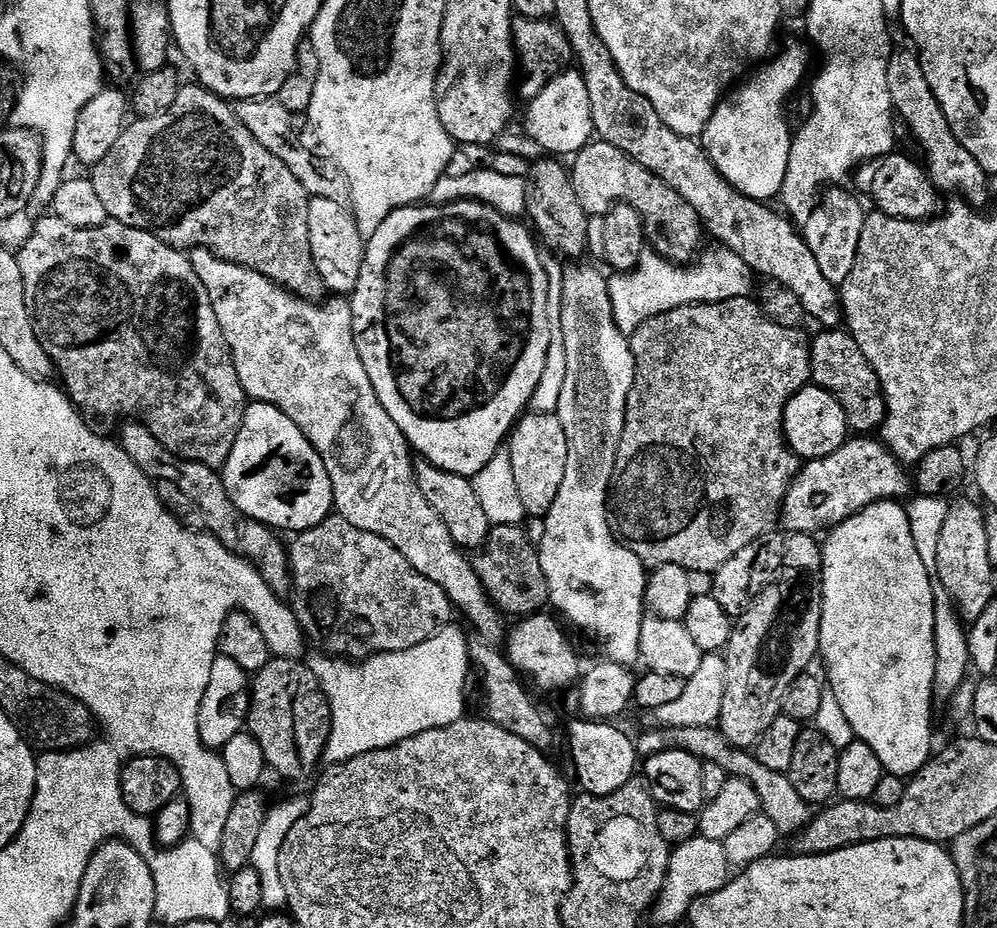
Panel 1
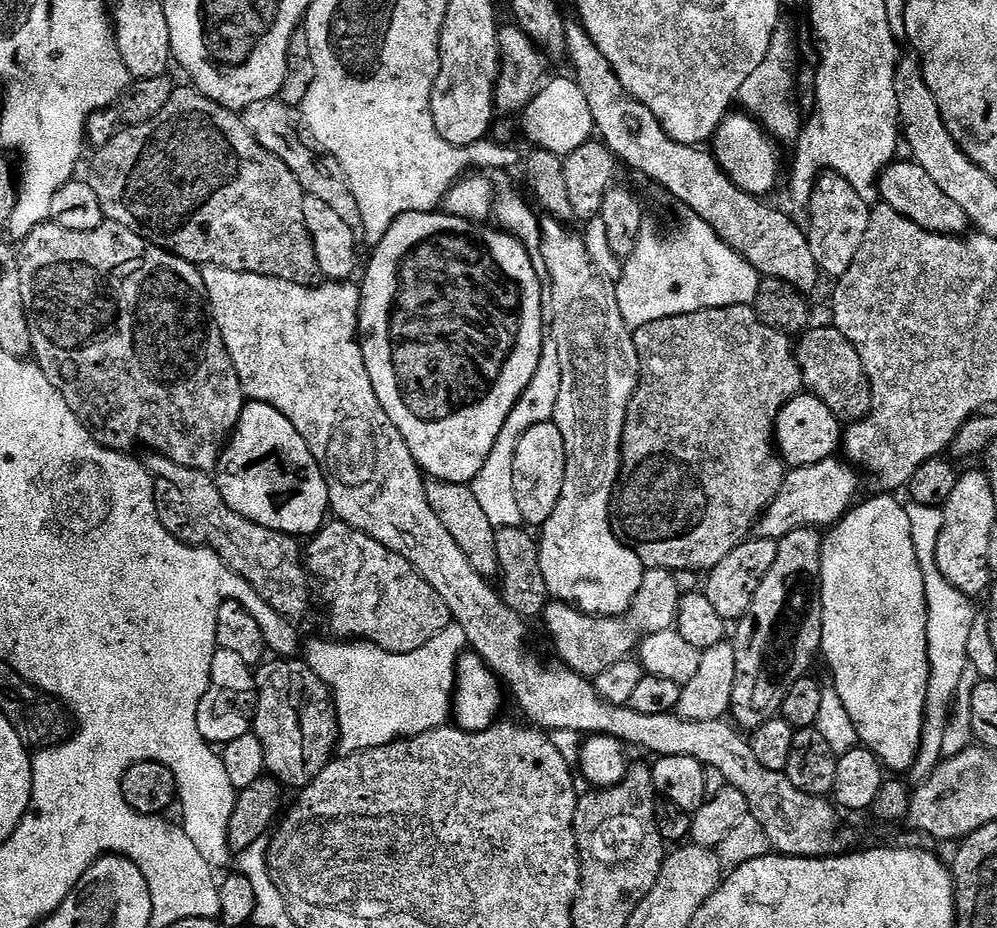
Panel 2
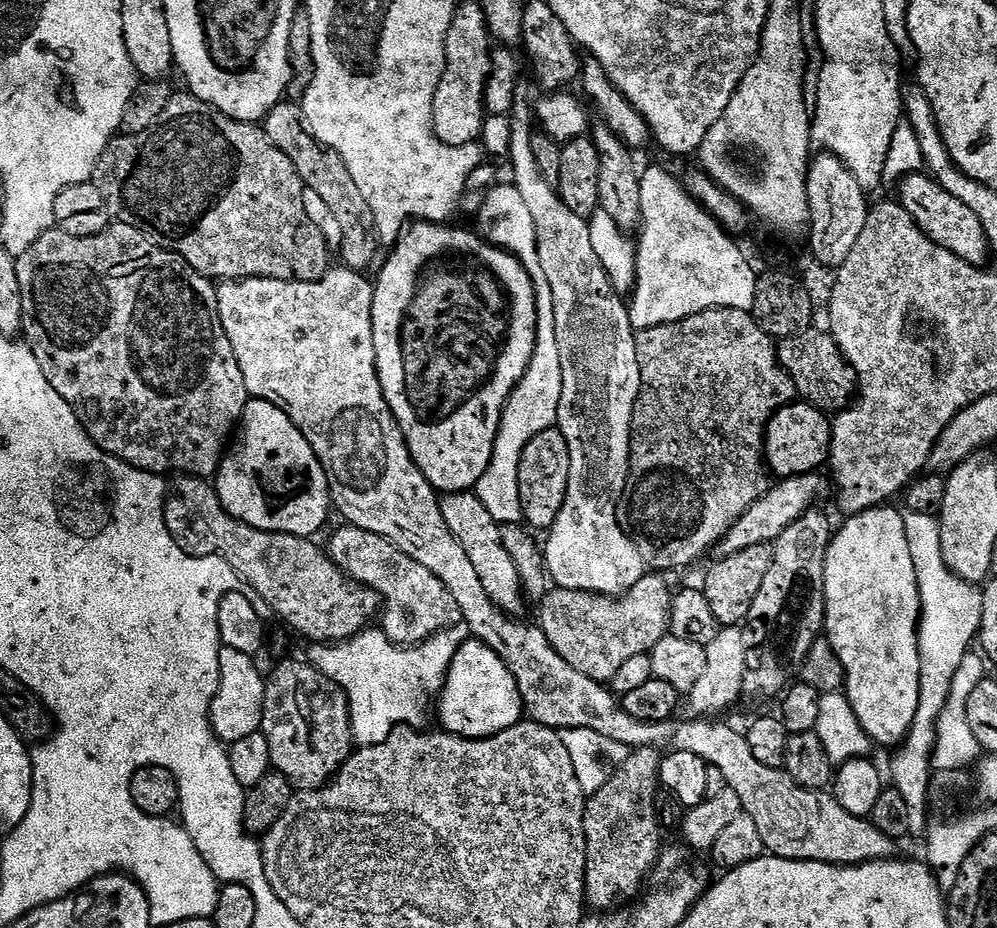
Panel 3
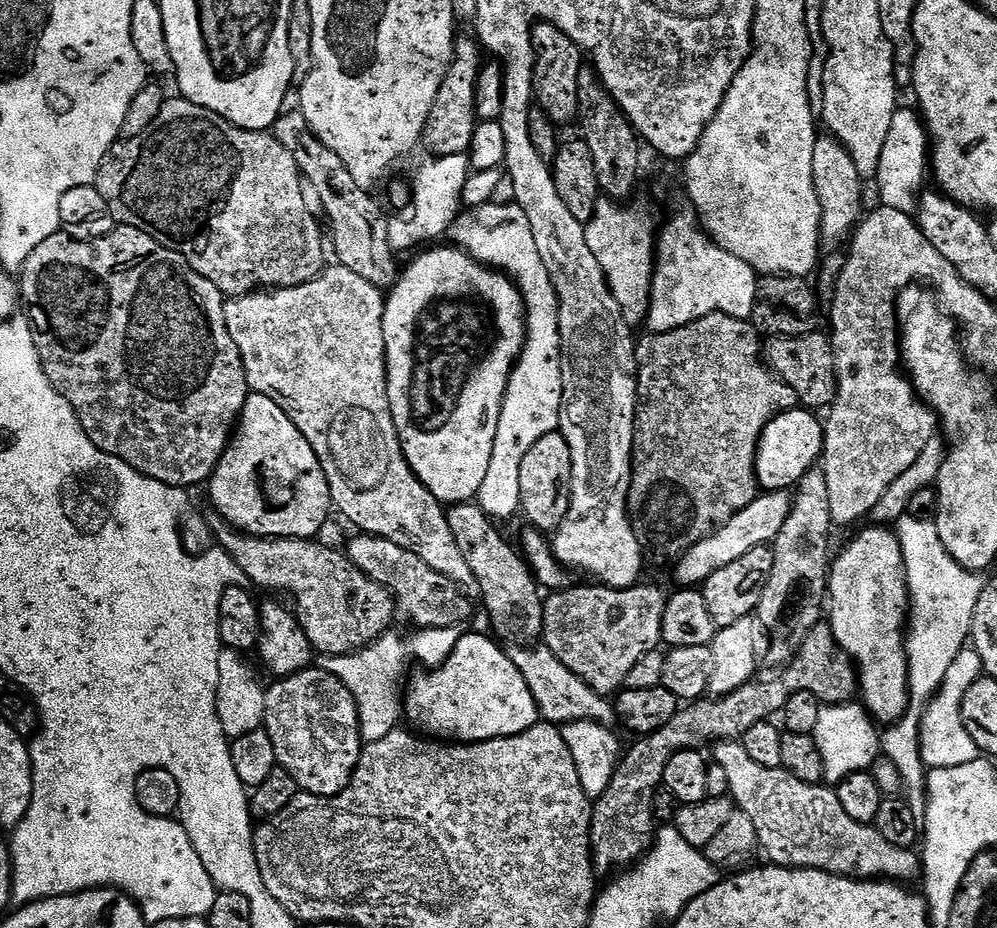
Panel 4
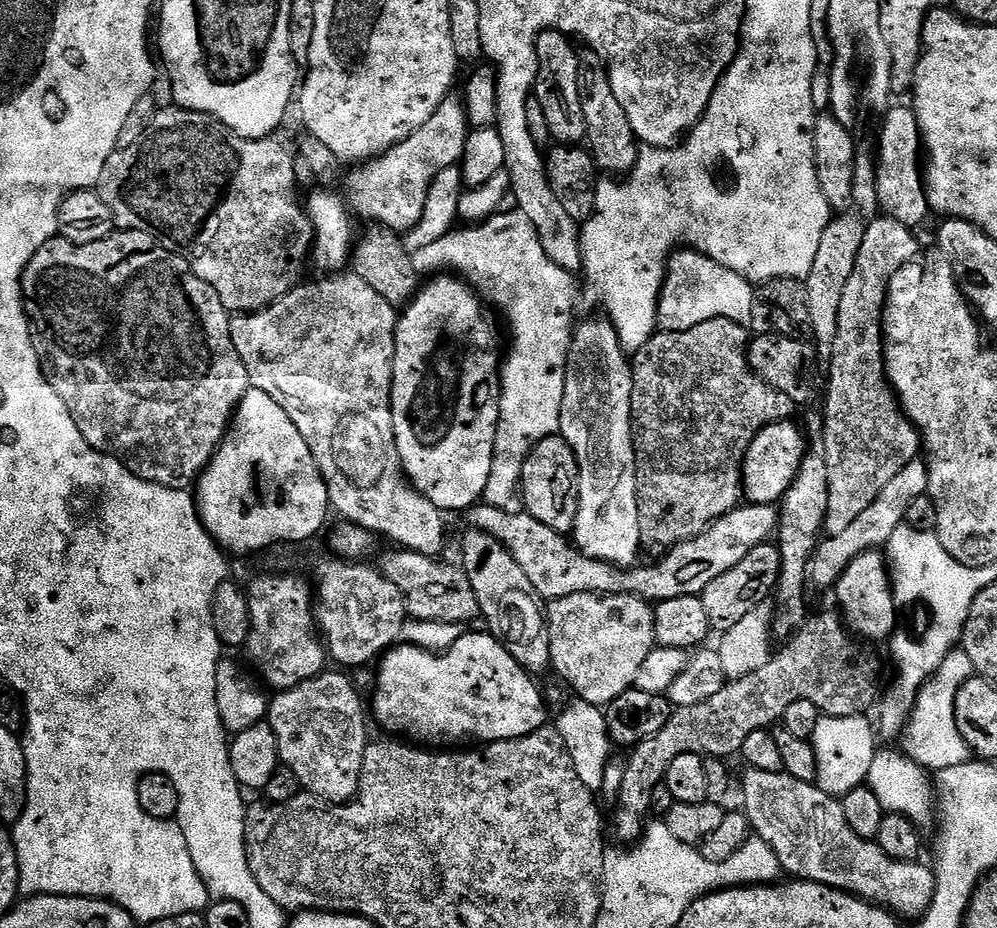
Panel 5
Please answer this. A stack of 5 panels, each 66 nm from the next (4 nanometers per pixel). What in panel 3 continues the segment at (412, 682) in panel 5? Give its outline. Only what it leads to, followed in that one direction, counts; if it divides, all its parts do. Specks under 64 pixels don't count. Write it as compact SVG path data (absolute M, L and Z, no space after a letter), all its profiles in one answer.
M469 638L454 654L454 662L444 680L444 689L438 697L440 724L449 736L461 736L467 740L481 740L502 734L525 719L524 699L514 682L514 674L482 641Z

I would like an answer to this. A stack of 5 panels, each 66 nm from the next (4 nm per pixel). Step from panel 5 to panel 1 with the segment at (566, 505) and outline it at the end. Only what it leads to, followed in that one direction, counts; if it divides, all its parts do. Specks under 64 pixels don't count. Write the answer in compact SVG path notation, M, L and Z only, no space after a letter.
M529 411L517 420L506 450L510 454L510 466L514 466L514 483L518 486L518 498L522 498L525 513L529 517L547 516L550 506L554 506L554 498L558 498L562 478L566 478L568 443L562 422L553 413Z

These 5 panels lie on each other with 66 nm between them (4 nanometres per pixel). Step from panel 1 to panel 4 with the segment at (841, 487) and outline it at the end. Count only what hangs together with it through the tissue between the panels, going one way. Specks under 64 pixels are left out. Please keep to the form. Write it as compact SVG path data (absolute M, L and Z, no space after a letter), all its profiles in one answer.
M764 492L757 495L756 500L750 502L750 506L746 506L746 510L738 510L738 514L734 514L730 522L726 522L721 528L702 538L702 542L695 544L690 551L675 561L677 585L703 585L704 581L710 578L710 574L722 570L722 566L730 566L730 562L742 558L742 554L771 545L778 530L786 526L786 518L790 518L791 510L792 496L788 492Z

